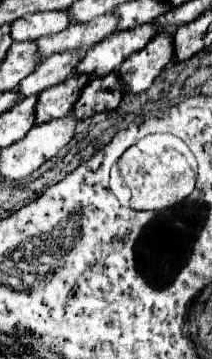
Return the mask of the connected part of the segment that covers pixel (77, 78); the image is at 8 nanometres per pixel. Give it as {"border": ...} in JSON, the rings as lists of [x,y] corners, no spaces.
{"border":[[[72,75],[64,83],[46,89],[46,93],[40,93],[36,103],[36,125],[42,125],[52,119],[60,119],[68,115],[78,101],[84,85],[90,77],[86,75]]]}

